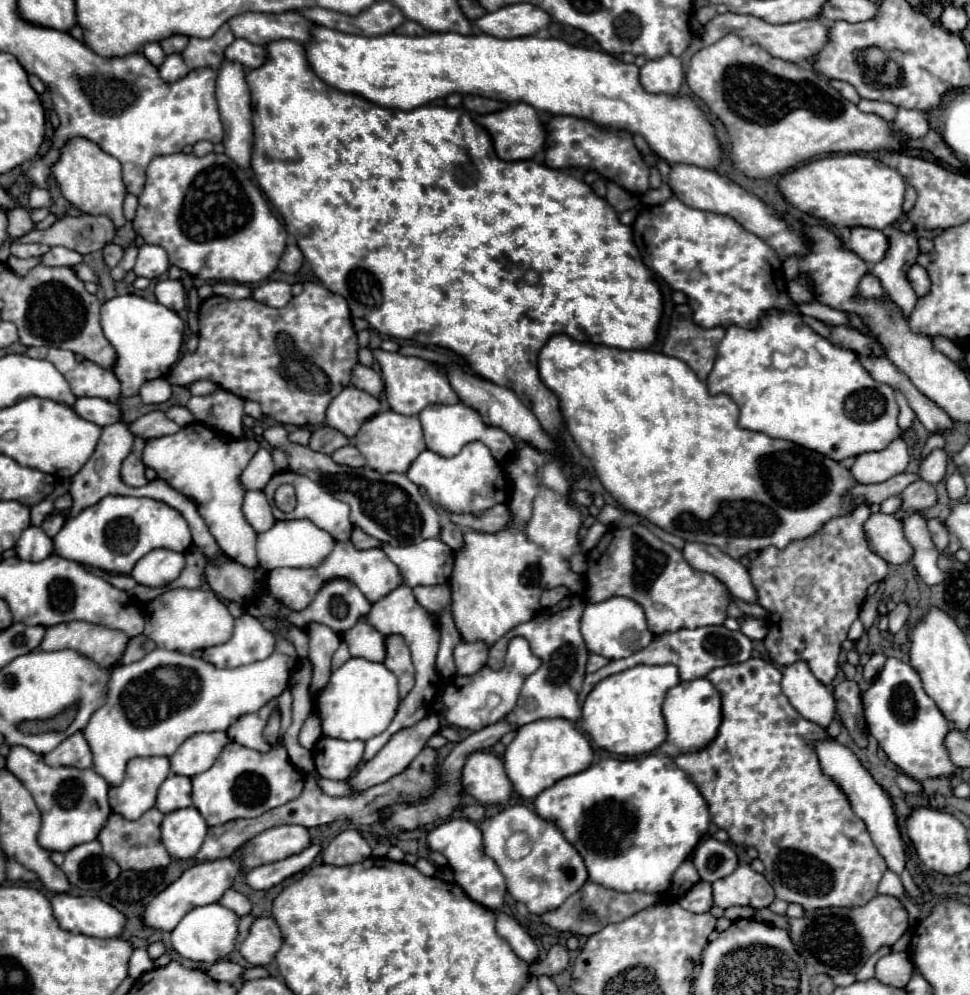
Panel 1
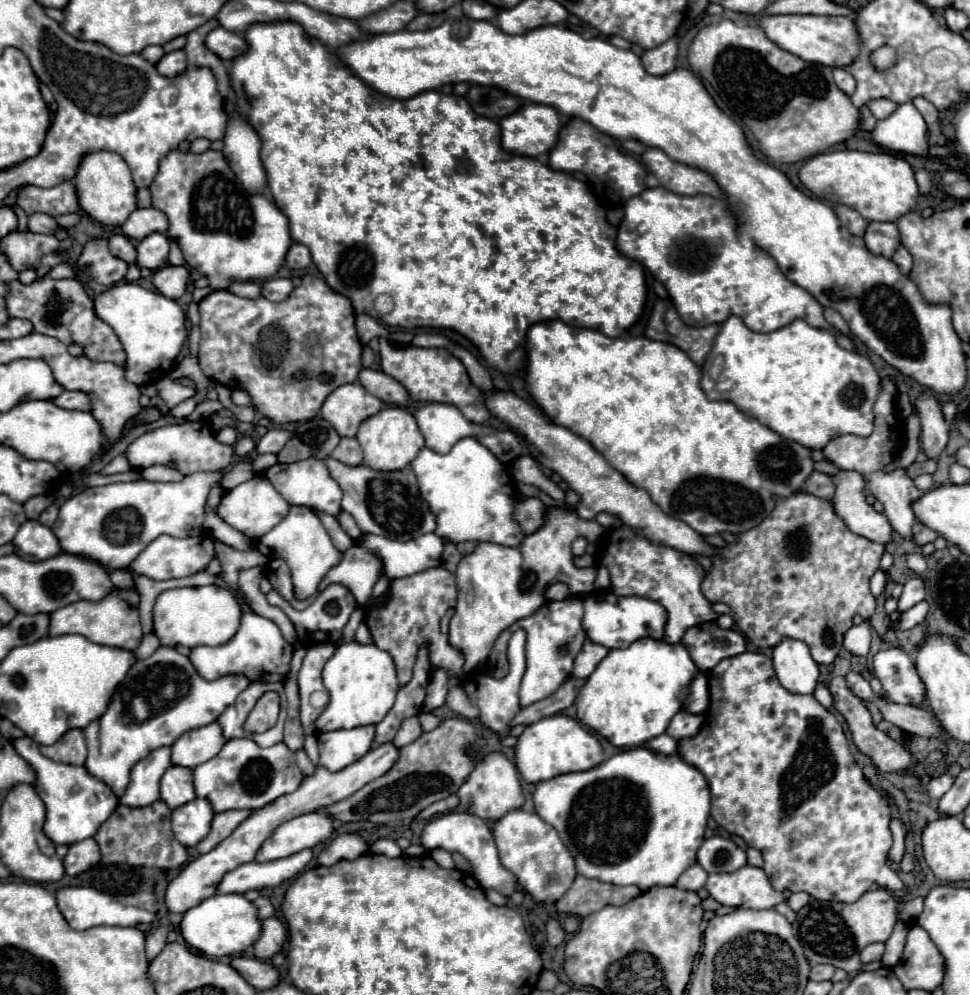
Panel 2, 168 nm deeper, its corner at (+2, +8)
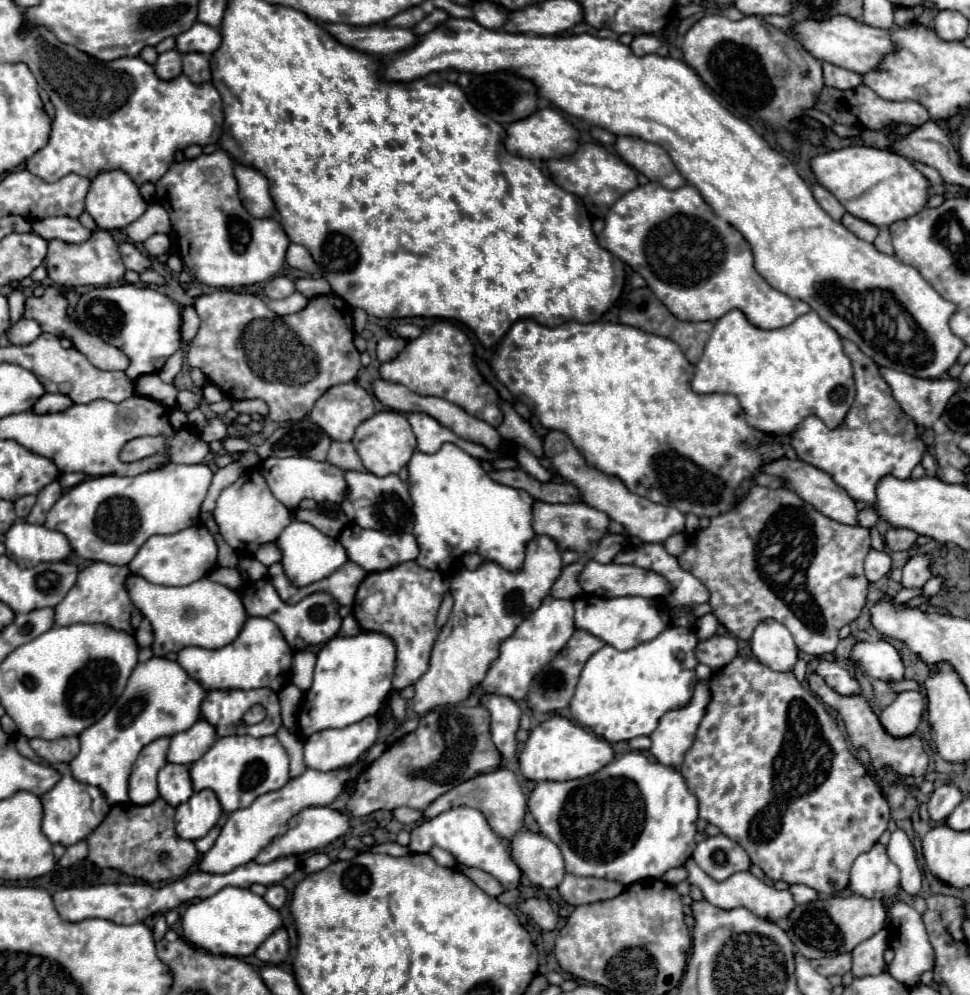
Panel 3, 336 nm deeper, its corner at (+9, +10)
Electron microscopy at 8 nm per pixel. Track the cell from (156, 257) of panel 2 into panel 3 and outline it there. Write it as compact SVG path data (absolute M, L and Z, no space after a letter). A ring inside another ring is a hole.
M159 233L159 235L151 235L151 237L143 243L143 249L145 249L145 253L147 253L149 257L161 257L161 255L167 253L169 243L171 243L169 237L163 235L163 233Z

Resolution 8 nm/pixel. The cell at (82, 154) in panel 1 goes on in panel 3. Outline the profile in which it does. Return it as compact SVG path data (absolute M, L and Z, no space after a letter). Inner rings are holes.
M111 169L111 171L101 171L97 177L91 179L87 197L85 197L85 211L95 219L97 227L101 229L123 229L125 225L133 223L135 219L139 219L147 209L145 199L139 195L137 185L131 181L131 177L119 169Z

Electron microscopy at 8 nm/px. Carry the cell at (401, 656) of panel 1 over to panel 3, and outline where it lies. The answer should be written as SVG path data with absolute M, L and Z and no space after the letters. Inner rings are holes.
M407 561L387 571L369 573L359 585L353 615L363 631L383 633L393 639L397 647L397 665L393 677L393 689L399 691L413 685L429 667L429 655L437 639L435 617L439 605L449 591L449 581L431 569L423 569L415 561Z

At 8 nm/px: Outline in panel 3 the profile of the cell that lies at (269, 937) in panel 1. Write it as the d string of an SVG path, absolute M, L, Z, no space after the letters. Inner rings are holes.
M279 927L275 933L271 933L255 951L255 955L263 961L263 963L271 963L271 965L279 965L281 961L285 961L289 951L289 937L287 931L283 927Z

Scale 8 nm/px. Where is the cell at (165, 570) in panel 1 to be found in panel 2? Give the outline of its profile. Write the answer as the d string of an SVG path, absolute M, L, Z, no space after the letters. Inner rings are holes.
M160 535L150 543L138 559L130 565L130 571L134 575L146 575L156 581L164 579L174 579L174 577L190 577L194 573L200 573L208 567L208 563L214 559L214 537L204 535L204 537L186 537L186 539L176 539L170 535Z

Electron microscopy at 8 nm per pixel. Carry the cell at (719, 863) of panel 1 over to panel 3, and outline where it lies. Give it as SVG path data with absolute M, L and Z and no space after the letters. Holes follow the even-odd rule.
M727 835L707 837L697 843L693 859L715 881L725 881L729 875L737 871L747 871L751 865L745 849L731 841Z

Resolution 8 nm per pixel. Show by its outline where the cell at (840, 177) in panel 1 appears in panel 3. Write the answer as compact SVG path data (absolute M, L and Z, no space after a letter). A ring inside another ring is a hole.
M843 147L811 159L811 171L815 181L831 191L847 213L873 223L877 227L889 227L895 221L907 219L919 213L927 203L927 179L913 167L913 163L887 149L875 147Z

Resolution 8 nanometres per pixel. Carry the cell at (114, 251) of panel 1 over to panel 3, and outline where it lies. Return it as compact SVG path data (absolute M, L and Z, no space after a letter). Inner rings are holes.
M121 243L119 253L121 253L121 259L123 259L127 269L133 269L133 271L141 273L141 271L151 267L151 259L145 253L141 253L133 243Z

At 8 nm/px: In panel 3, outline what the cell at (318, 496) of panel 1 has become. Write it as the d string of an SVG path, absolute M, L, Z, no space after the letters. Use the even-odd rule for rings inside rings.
M271 457L271 459L261 461L259 471L265 477L273 497L277 501L281 501L289 511L295 511L303 499L313 499L317 503L321 503L321 501L341 503L345 497L347 485L343 479L343 471L325 461L315 461L309 457L287 457L287 459Z

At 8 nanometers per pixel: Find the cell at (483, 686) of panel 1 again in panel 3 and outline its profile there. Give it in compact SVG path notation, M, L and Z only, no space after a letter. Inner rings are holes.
M483 695L481 705L491 715L489 729L495 747L503 757L507 759L515 757L515 749L517 749L515 733L519 729L519 717L521 717L519 705L513 699L501 695Z

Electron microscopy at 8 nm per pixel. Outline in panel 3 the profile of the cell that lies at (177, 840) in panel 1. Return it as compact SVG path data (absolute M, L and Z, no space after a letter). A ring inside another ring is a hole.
M211 789L193 793L189 801L177 807L175 831L187 841L195 841L207 835L207 831L217 823L223 809Z

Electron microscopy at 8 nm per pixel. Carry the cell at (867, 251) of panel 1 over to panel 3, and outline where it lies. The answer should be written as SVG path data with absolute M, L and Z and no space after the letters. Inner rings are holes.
M813 185L813 195L815 195L817 203L819 203L835 221L841 221L841 219L843 219L843 215L845 215L843 205L841 205L827 189L823 189L821 185Z

